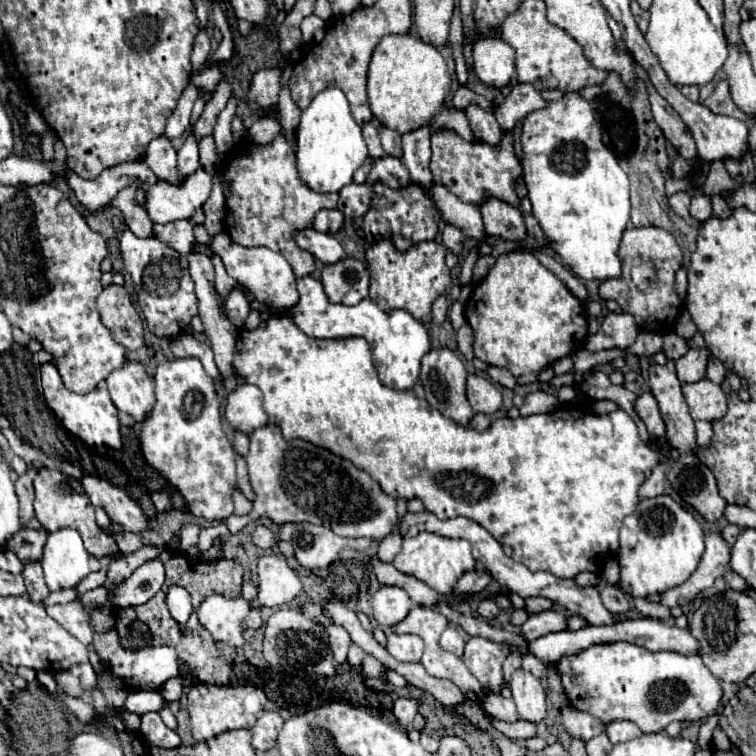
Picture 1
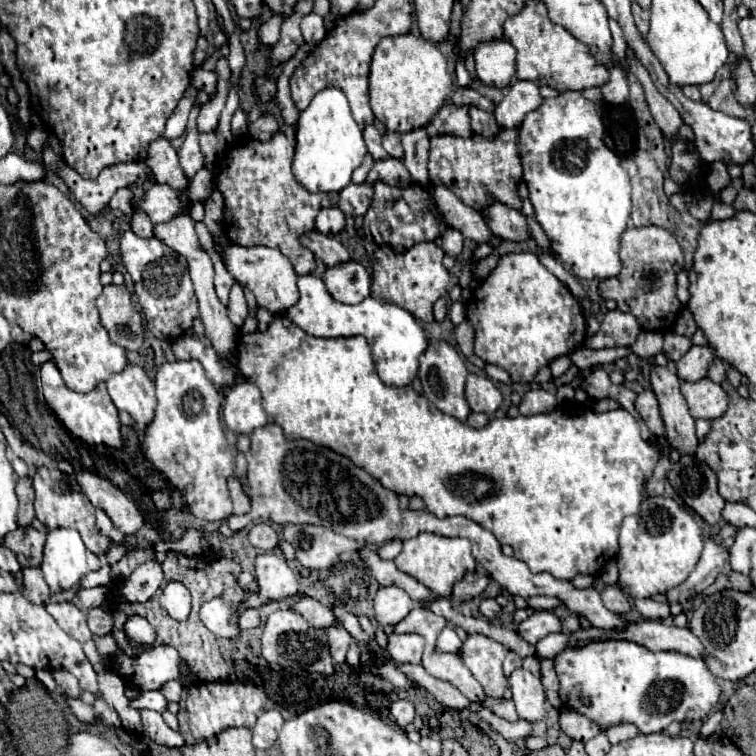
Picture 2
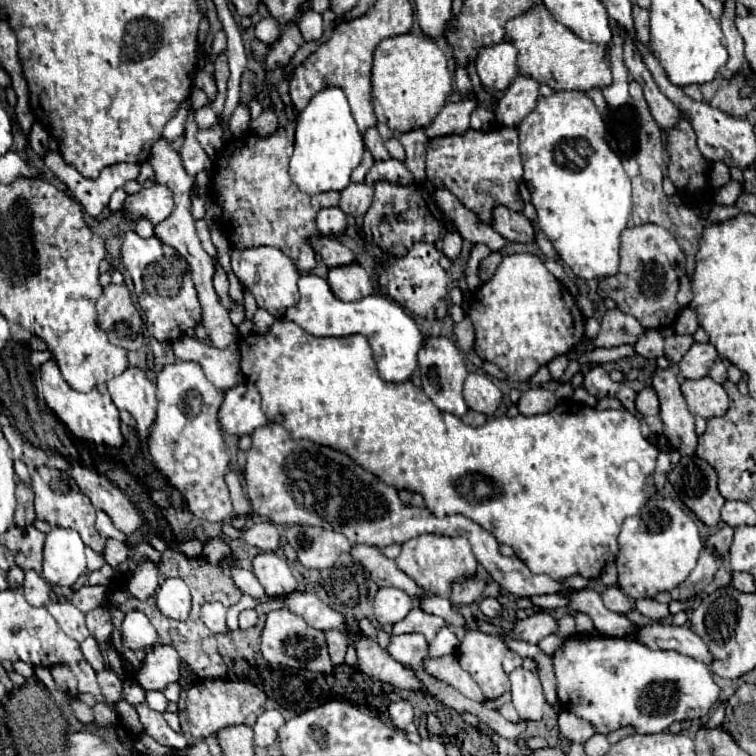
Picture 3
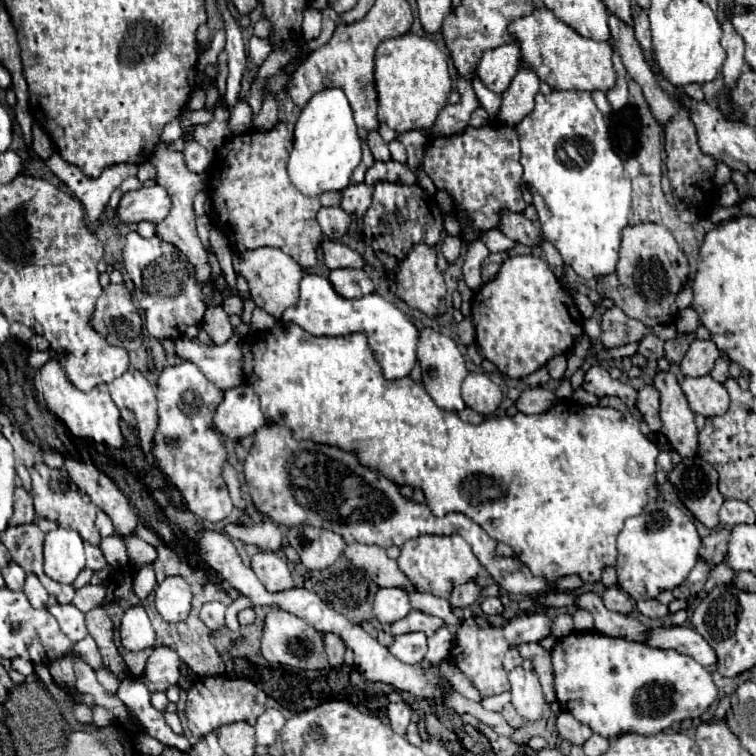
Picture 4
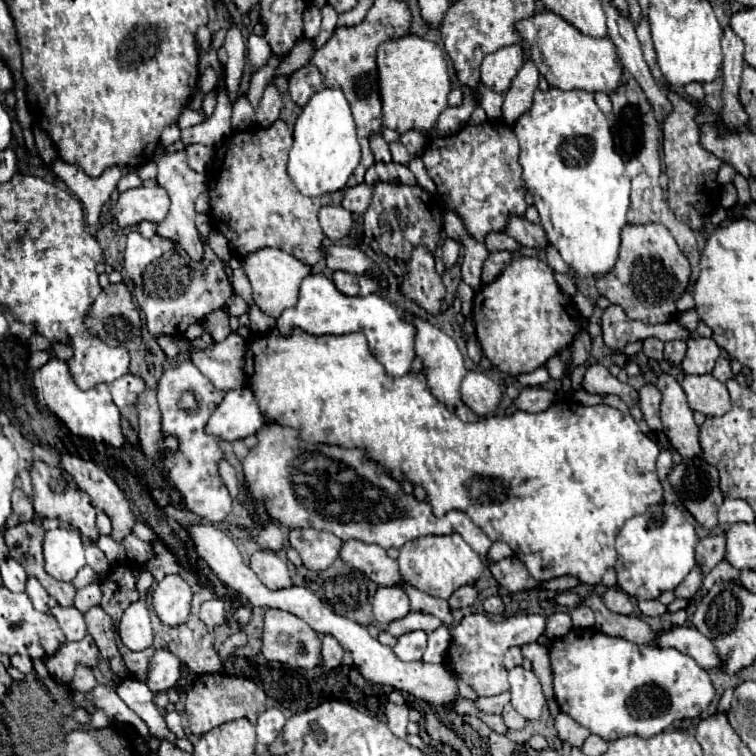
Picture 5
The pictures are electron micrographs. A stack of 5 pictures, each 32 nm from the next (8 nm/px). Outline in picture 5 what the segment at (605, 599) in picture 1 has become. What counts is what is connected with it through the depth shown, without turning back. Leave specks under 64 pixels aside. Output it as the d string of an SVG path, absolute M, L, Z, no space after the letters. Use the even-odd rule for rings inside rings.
M616 586L608 588L606 594L602 596L602 600L604 600L608 610L618 612L618 614L632 614L632 610L634 610L630 596L626 592L622 592L620 588L616 588Z

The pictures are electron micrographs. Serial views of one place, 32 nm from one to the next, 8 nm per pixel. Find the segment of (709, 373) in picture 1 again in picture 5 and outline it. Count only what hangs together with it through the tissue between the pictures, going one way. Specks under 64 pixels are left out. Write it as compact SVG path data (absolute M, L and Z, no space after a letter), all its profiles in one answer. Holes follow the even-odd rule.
M720 356L720 358L716 360L716 366L714 366L714 370L712 370L712 376L716 376L716 380L720 380L720 382L726 382L728 378L732 378L730 360L724 358L724 356Z

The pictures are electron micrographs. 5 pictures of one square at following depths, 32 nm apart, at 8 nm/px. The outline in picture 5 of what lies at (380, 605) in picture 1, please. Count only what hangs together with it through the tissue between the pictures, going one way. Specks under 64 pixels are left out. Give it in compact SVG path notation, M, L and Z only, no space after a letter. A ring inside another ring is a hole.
M400 586L378 588L372 606L374 606L374 616L380 624L390 624L394 620L404 618L410 612L408 594Z

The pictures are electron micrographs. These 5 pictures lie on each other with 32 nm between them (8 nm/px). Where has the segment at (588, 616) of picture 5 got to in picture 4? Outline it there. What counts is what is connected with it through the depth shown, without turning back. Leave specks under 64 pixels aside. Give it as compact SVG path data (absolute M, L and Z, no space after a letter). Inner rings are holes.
M572 610L572 618L574 618L574 628L578 632L594 630L594 620L592 620L590 612L586 612L586 610Z

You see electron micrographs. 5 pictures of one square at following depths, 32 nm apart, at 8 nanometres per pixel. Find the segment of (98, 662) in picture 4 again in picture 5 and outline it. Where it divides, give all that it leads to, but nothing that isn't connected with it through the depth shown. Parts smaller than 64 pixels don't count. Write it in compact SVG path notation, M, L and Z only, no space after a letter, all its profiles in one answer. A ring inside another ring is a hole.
M86 636L80 642L68 642L66 646L62 646L52 658L46 660L46 666L52 678L56 678L56 682L64 686L72 686L76 664L80 662L80 664L98 668L98 660L100 660L100 654L94 640Z

